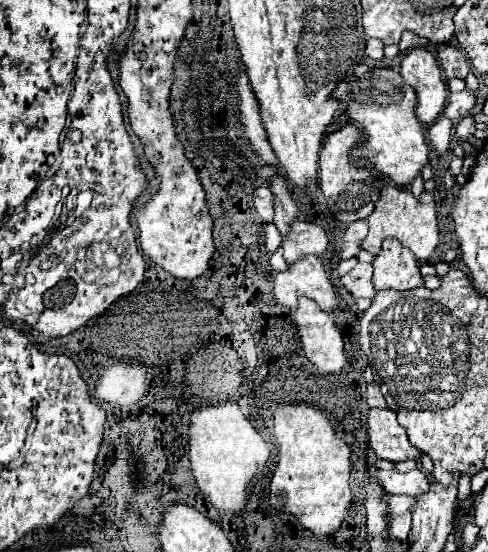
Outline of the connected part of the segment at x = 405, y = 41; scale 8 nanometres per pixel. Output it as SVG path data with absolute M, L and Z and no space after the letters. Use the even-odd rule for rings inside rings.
M405 31L403 33L403 37L401 37L401 43L399 43L399 49L405 53L407 49L413 49L413 47L425 47L429 41L425 39L425 37L419 37L419 35L415 35L413 31Z

